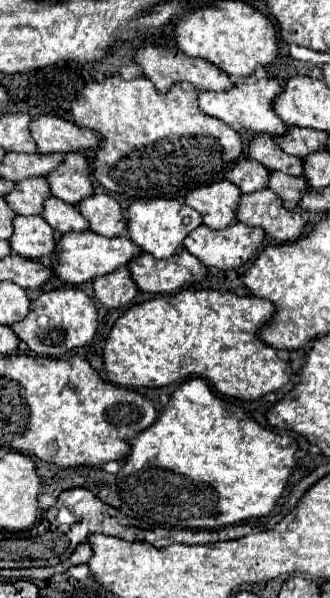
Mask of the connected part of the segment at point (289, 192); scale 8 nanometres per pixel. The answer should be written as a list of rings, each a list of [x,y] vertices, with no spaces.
[[[282,171],[270,173],[270,189],[284,199],[286,209],[290,209],[290,211],[294,211],[298,207],[298,203],[306,191],[312,191],[312,187],[306,183],[304,177],[292,177]]]

